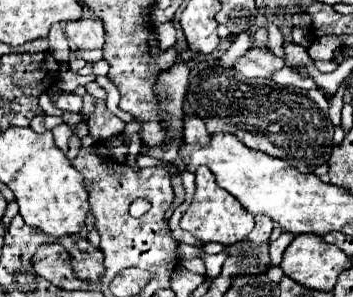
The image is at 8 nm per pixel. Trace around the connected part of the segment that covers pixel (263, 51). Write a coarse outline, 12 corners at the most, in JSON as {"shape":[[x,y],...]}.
{"shape":[[267,28],[253,34],[253,48],[233,68],[245,78],[271,78],[283,58],[271,52]]}

